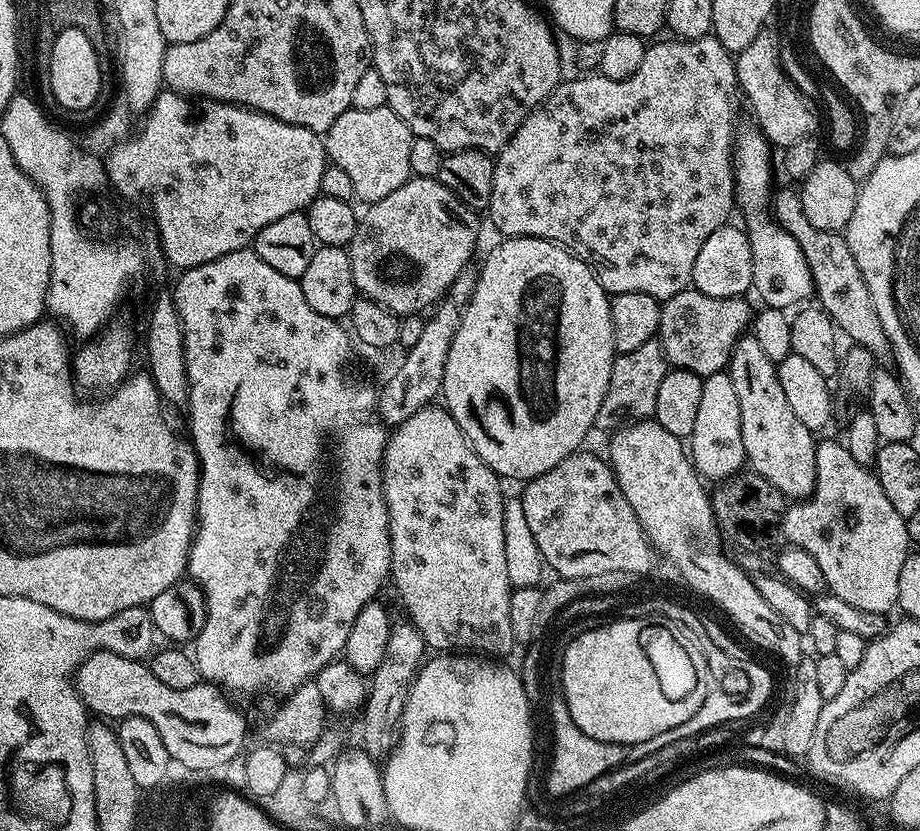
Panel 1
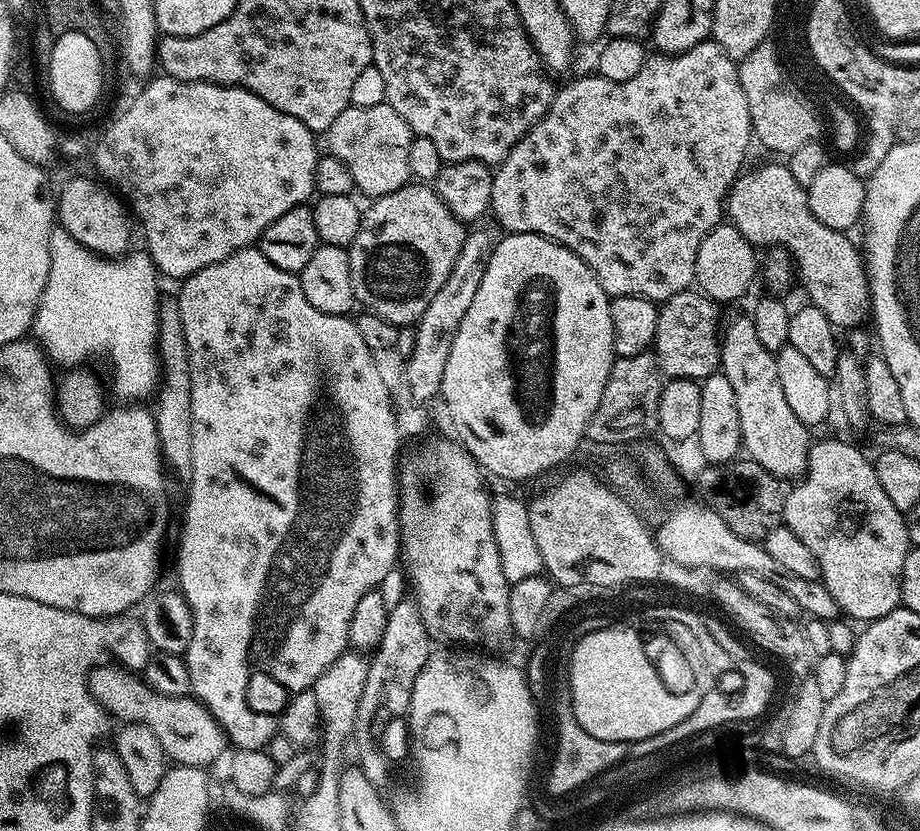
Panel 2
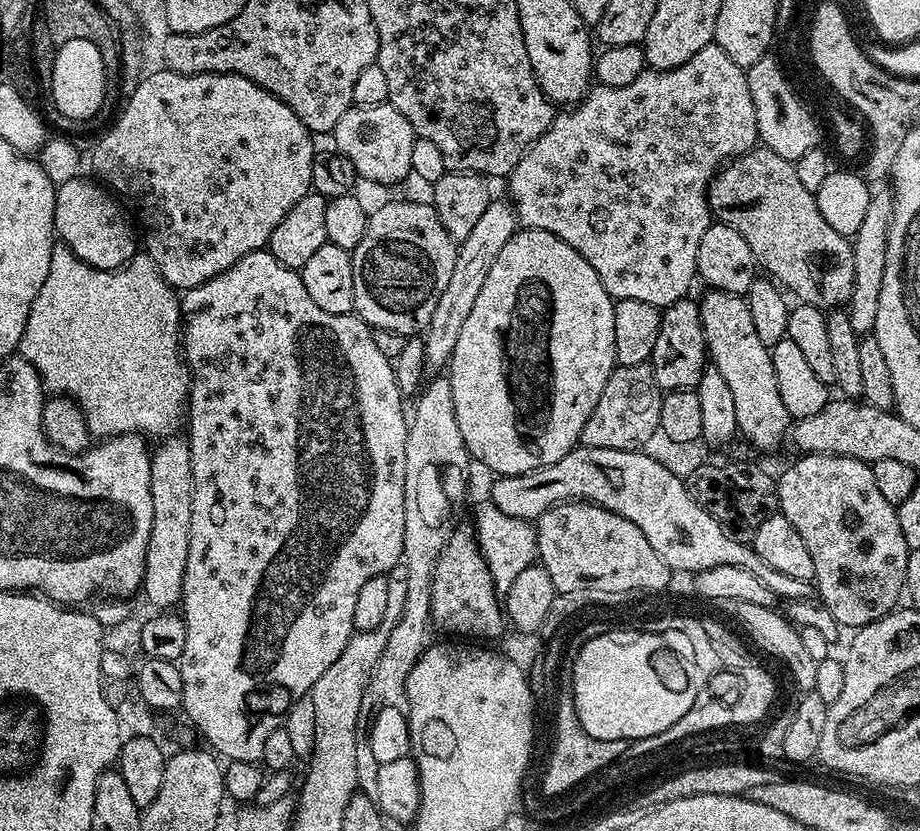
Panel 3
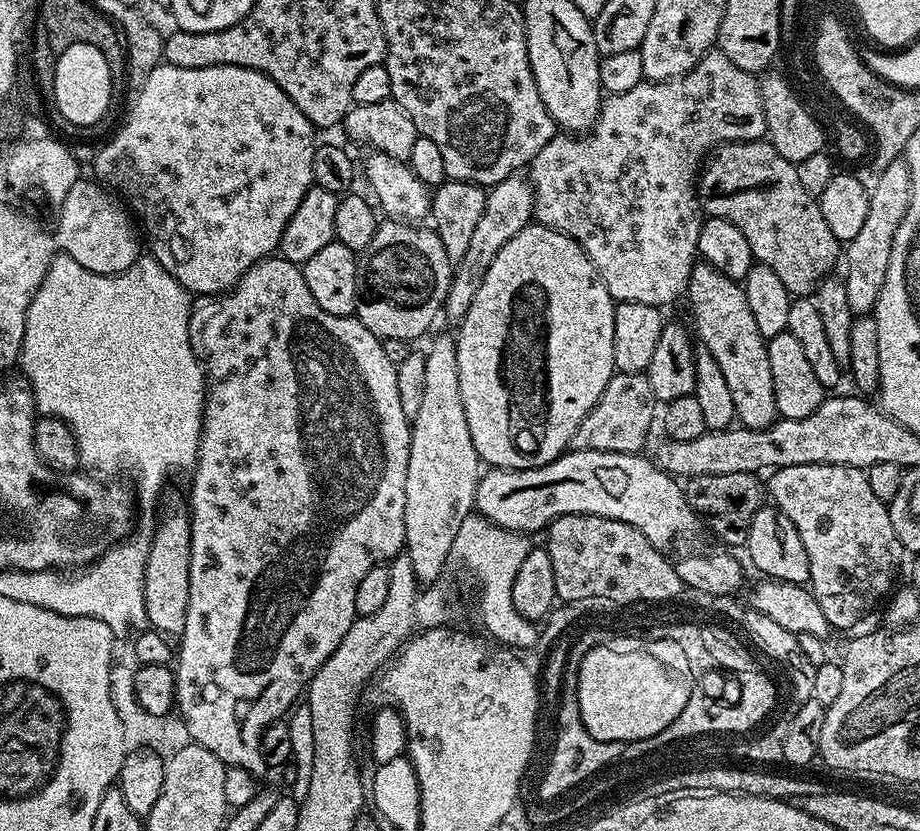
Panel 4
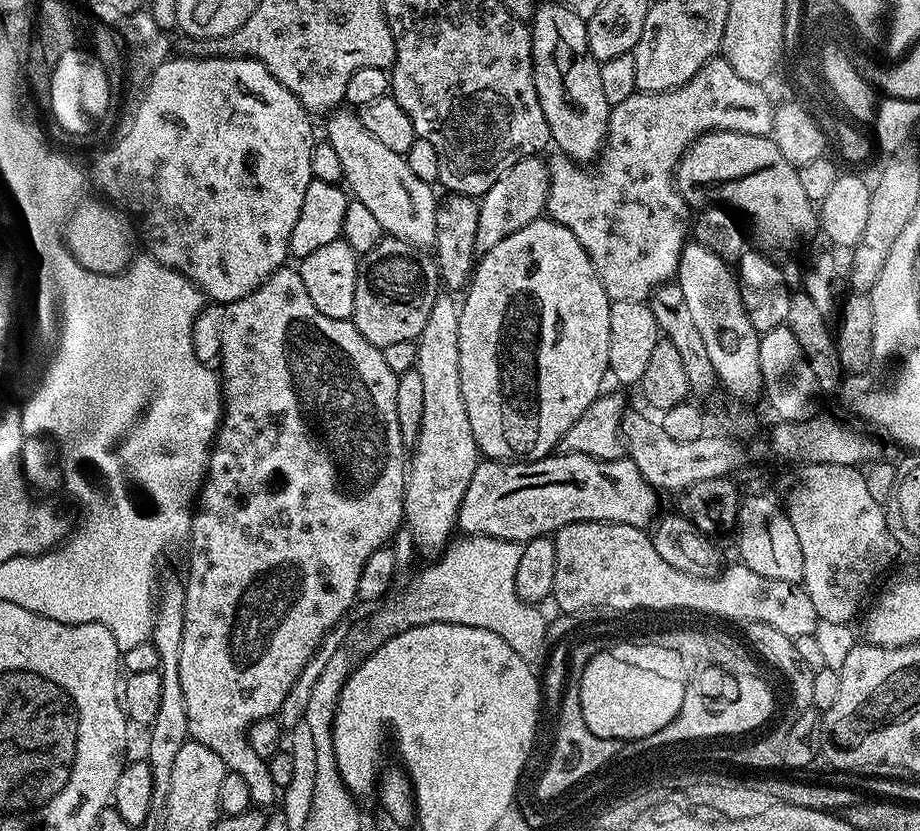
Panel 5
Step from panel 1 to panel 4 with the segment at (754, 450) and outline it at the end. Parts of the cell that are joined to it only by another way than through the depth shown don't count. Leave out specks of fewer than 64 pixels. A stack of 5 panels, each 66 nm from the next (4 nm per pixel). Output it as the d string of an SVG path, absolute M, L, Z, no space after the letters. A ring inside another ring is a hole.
M696 262L688 279L686 300L692 303L692 320L696 323L698 340L700 335L699 343L714 354L714 362L718 362L730 386L736 420L745 428L768 428L776 423L778 413L768 346L765 336L758 330L758 322L754 322L750 302L746 302L743 283L726 278L726 274L714 266Z

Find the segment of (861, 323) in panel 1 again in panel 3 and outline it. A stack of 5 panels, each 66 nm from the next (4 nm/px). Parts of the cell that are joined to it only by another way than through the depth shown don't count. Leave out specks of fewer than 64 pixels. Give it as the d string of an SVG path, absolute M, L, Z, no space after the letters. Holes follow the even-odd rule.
M757 146L750 152L743 152L735 160L729 160L717 172L708 187L708 206L719 223L729 224L750 246L757 265L764 268L769 277L781 289L793 292L801 304L813 304L821 310L836 310L847 305L854 290L854 254L852 240L838 234L834 226L829 226L818 210L816 197L798 178L798 170L793 161L774 154L769 148Z

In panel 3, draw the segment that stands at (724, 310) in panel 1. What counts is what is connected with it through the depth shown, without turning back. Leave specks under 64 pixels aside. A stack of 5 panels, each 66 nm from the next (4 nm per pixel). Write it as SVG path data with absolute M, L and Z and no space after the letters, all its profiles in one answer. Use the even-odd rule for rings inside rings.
M685 298L663 309L658 326L658 339L652 351L652 373L654 382L665 393L696 389L706 370L710 357L704 341L704 330L700 321L700 305L695 299Z

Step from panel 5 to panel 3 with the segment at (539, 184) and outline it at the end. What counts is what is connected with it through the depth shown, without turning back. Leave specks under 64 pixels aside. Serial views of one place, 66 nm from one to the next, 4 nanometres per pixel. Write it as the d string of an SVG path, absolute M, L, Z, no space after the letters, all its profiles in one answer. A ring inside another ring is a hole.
M496 198L486 208L482 217L478 218L477 225L470 230L469 237L459 243L449 283L442 290L442 295L438 298L437 305L434 306L432 318L422 334L426 346L426 364L431 369L432 367L443 369L451 361L454 346L458 342L458 335L462 332L462 325L466 322L467 315L471 313L471 307L474 306L483 283L486 282L490 267L517 228L515 208L509 201Z

